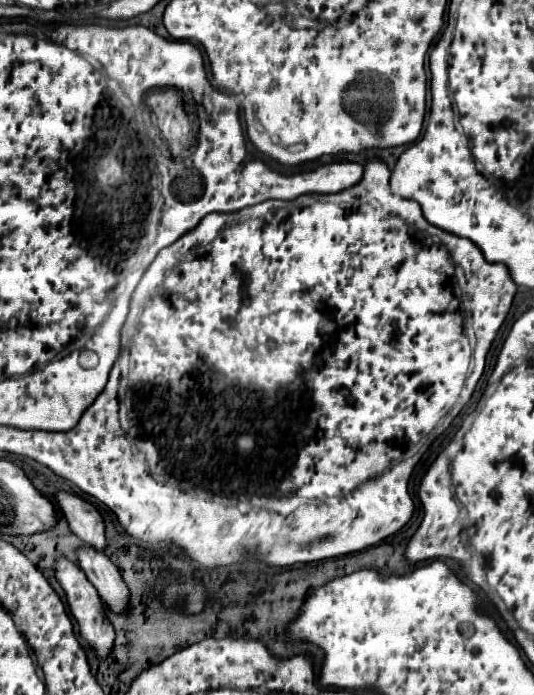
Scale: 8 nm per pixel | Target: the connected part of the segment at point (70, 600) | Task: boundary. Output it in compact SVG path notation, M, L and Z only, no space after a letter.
M57 556L55 558L55 578L61 584L61 588L67 594L67 604L71 614L75 616L75 620L79 622L79 630L81 636L97 650L97 656L107 658L111 648L113 648L113 638L115 638L115 630L111 626L111 622L105 618L105 610L103 610L103 602L97 594L97 590L93 588L93 584L87 580L87 576L83 574L83 570L73 564L67 556Z

